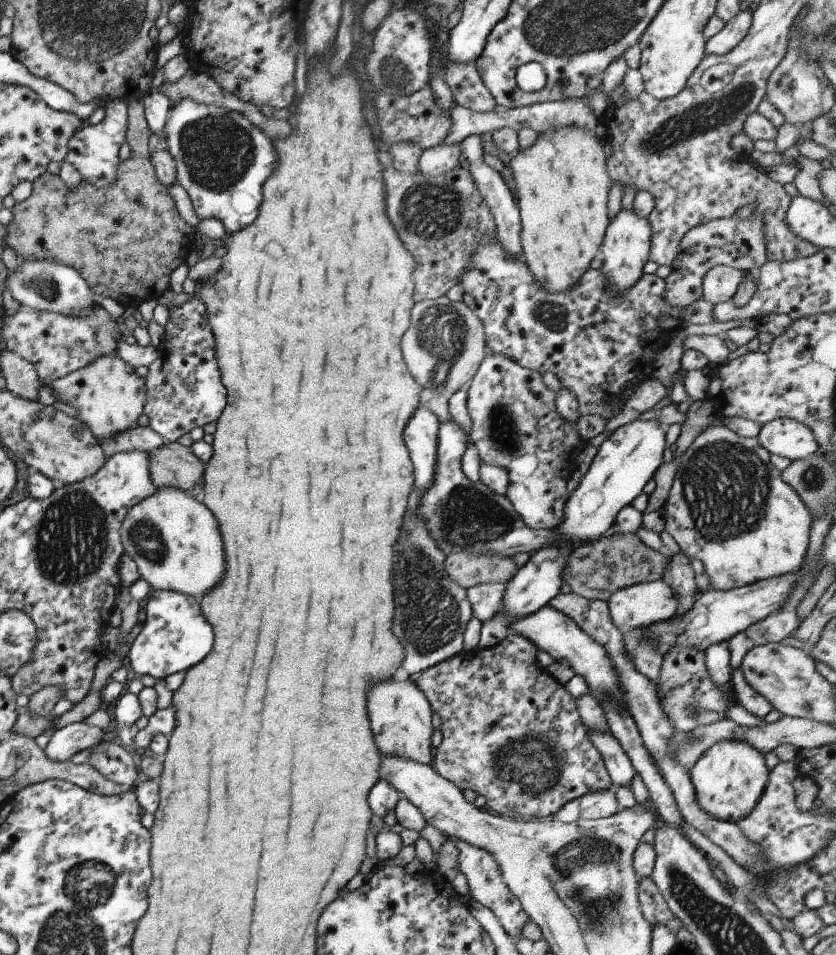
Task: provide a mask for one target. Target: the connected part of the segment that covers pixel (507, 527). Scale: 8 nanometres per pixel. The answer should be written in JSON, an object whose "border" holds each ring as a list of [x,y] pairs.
{"border":[[[453,420],[438,422],[437,466],[433,470],[433,482],[422,494],[417,507],[417,516],[423,520],[429,536],[435,538],[437,548],[446,556],[465,549],[471,554],[498,553],[503,558],[512,558],[518,552],[531,556],[555,544],[559,544],[561,550],[557,530],[527,528],[505,495],[498,495],[481,482],[470,482],[463,476],[461,456],[467,448],[467,439],[468,435]]]}

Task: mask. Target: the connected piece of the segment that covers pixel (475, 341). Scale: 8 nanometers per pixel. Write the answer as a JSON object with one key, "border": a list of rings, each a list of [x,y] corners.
{"border":[[[446,296],[437,299],[426,299],[418,301],[411,308],[411,322],[401,338],[401,354],[403,362],[413,376],[413,380],[422,387],[422,389],[431,389],[433,392],[443,394],[454,394],[467,382],[471,381],[481,360],[486,356],[485,338],[483,333],[483,324],[475,316],[471,308],[467,308],[461,300],[451,302]]]}

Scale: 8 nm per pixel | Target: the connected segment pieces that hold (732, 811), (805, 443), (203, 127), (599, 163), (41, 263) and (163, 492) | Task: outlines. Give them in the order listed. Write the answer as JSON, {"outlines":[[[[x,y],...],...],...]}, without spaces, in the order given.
{"outlines":[[[[719,740],[703,750],[691,766],[689,775],[699,808],[717,820],[735,823],[745,818],[757,804],[766,786],[768,770],[763,754],[753,746],[741,740]]],[[[779,418],[760,427],[756,438],[769,455],[797,461],[819,452],[813,434],[801,422]]],[[[183,98],[179,104],[169,109],[163,134],[167,144],[166,152],[175,162],[177,185],[187,193],[193,212],[199,221],[215,218],[223,224],[227,235],[245,228],[255,220],[257,208],[261,204],[261,184],[277,166],[277,154],[273,152],[271,140],[261,129],[253,126],[245,116],[237,112],[217,106],[197,104],[193,100]]],[[[577,126],[549,129],[538,134],[529,148],[517,150],[509,160],[515,186],[513,193],[517,194],[522,259],[533,280],[547,294],[569,290],[581,278],[581,274],[587,272],[591,260],[602,244],[608,226],[606,202],[611,180],[607,175],[606,158],[600,142],[599,138]]],[[[47,260],[18,261],[14,271],[7,272],[4,288],[10,293],[19,306],[24,305],[33,311],[55,312],[65,316],[89,316],[91,308],[98,300],[94,292],[87,286],[85,280],[65,264],[47,262]]],[[[173,486],[156,489],[127,510],[120,526],[120,540],[124,554],[133,560],[139,577],[149,587],[179,592],[197,600],[197,596],[219,582],[225,560],[213,514],[209,514],[198,498],[190,495]]]]}

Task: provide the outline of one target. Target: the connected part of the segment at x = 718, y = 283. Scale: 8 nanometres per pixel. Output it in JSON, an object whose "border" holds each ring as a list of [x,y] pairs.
{"border":[[[718,265],[703,276],[701,298],[709,304],[728,302],[743,280],[743,271],[729,266]]]}

